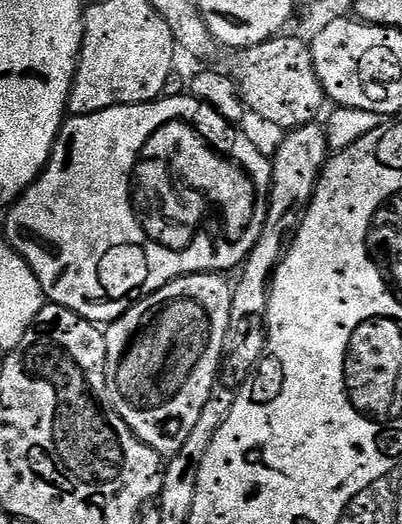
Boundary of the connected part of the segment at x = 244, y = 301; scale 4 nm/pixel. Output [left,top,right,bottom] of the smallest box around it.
[226,124,330,371]

